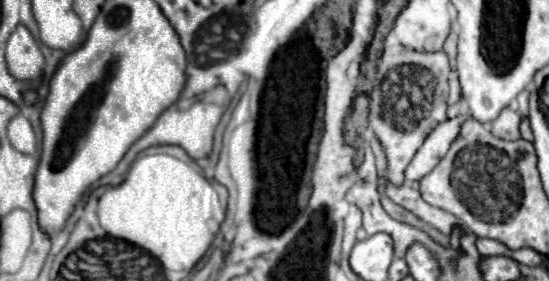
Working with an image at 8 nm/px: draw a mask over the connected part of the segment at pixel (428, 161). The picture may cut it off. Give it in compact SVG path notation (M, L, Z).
M464 114L456 116L456 118L448 118L428 134L422 148L416 152L416 156L412 158L412 162L406 168L406 180L410 180L410 182L420 180L430 170L436 168L436 164L448 152L450 144L456 140L460 126L462 126L462 122L466 122L466 118L468 116L464 116Z

